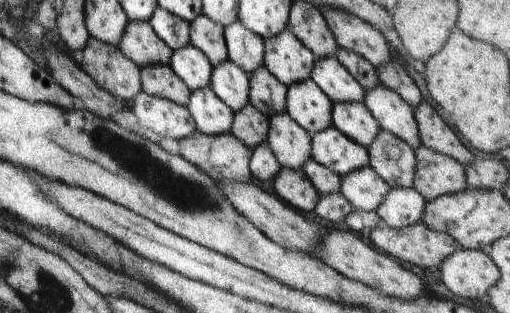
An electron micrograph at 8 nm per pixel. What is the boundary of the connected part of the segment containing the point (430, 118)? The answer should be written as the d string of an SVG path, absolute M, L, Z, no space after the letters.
M425 99L414 109L420 141L427 148L446 154L467 166L475 160L475 156L466 148L452 129Z

